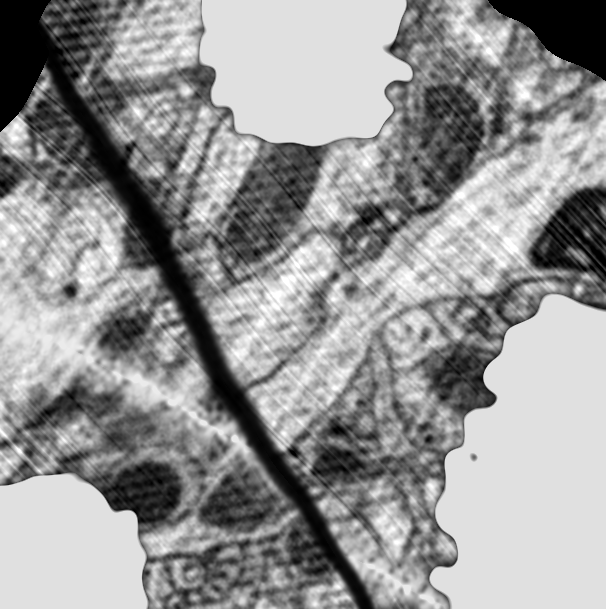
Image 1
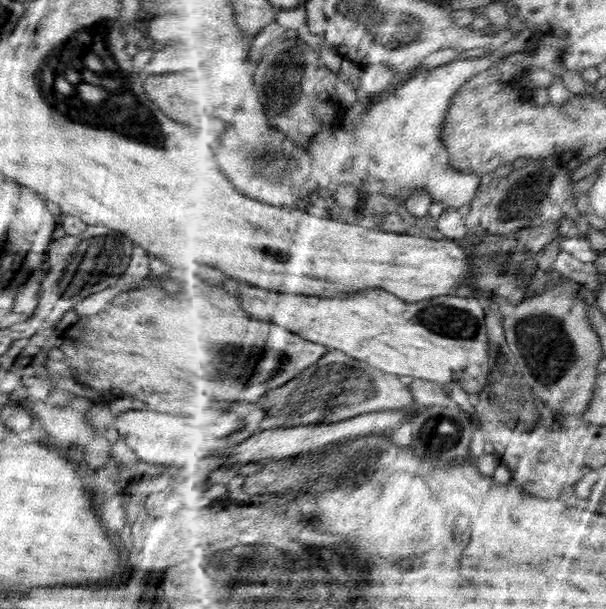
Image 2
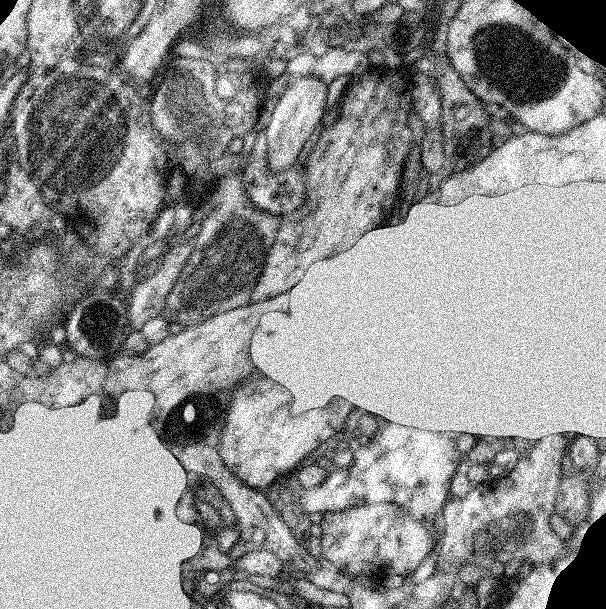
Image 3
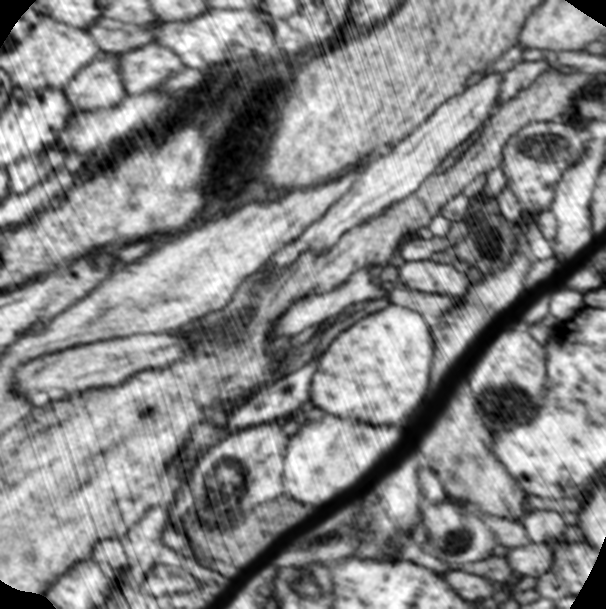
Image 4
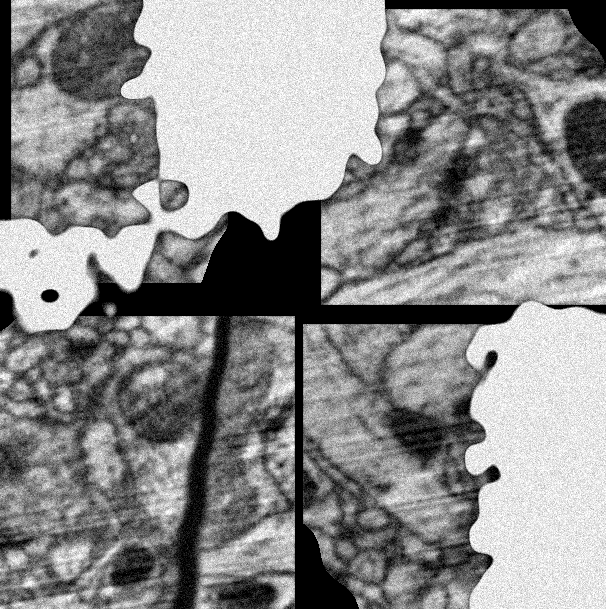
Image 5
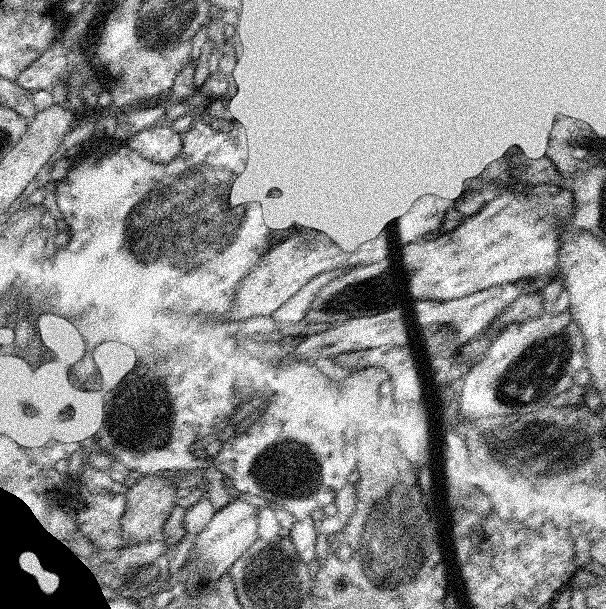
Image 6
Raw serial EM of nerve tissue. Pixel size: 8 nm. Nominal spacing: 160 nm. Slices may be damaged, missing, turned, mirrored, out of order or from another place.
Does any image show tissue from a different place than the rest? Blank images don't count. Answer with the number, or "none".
4

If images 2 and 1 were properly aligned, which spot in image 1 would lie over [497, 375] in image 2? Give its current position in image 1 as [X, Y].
[159, 419]

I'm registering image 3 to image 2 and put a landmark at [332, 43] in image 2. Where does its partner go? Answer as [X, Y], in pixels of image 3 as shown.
[511, 478]

